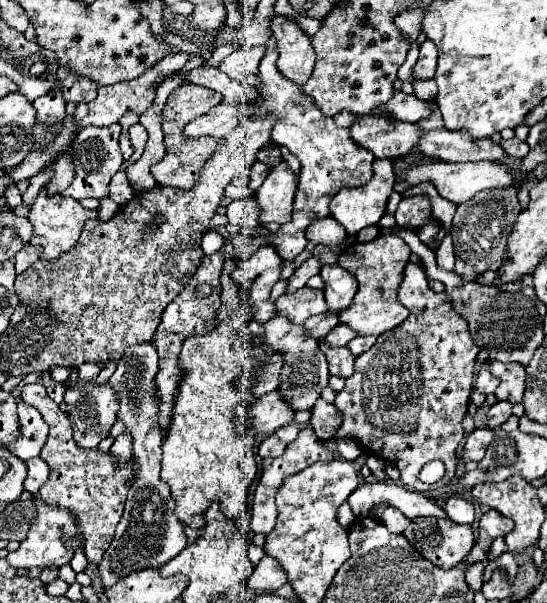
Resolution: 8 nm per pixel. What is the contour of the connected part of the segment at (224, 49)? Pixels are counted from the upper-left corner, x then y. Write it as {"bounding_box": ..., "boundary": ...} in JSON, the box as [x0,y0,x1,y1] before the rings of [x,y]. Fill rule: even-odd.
{"bounding_box":[205,43,237,65],"boundary":[[[233,43],[219,45],[219,47],[213,51],[213,57],[211,57],[209,61],[205,61],[205,65],[217,65],[217,63],[223,61],[223,59],[229,55],[229,51],[233,51],[233,49],[237,49],[237,45],[233,45]]]}

